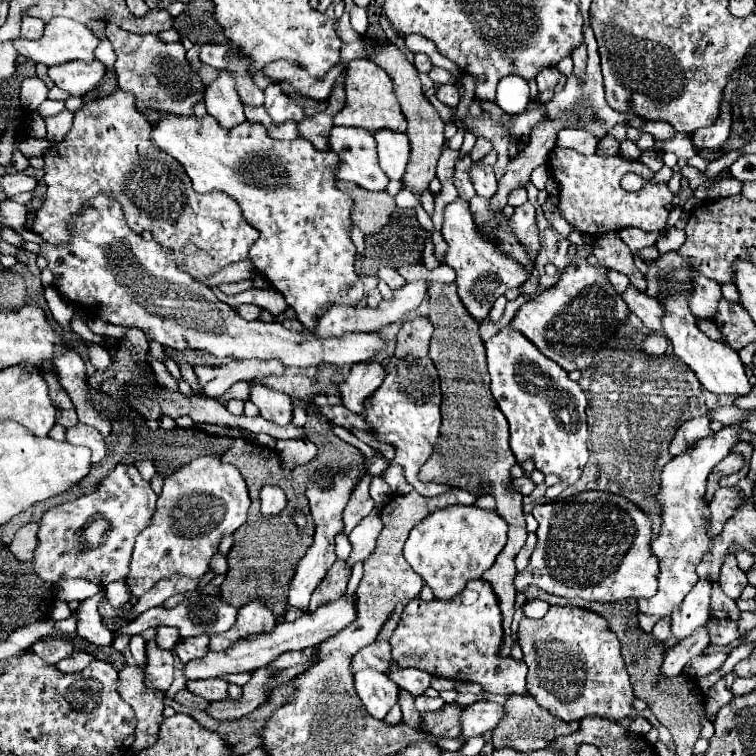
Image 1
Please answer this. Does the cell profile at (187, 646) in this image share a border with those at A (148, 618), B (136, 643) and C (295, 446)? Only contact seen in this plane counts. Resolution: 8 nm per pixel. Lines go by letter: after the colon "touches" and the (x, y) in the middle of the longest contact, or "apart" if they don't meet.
A: touches (194, 636)
B: apart
C: apart

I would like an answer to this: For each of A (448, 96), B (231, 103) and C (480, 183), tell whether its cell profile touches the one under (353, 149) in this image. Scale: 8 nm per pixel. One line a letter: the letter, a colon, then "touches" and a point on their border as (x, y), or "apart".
A: apart
B: apart
C: apart

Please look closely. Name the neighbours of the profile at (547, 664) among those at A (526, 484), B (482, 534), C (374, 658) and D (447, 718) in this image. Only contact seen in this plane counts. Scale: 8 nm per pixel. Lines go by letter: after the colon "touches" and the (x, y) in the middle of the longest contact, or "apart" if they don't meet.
A: apart
B: apart
C: apart
D: apart

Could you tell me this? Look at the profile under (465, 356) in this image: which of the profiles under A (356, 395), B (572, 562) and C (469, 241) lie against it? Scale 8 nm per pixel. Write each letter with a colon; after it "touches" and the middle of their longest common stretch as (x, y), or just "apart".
A: apart
B: touches (513, 581)
C: touches (465, 305)

